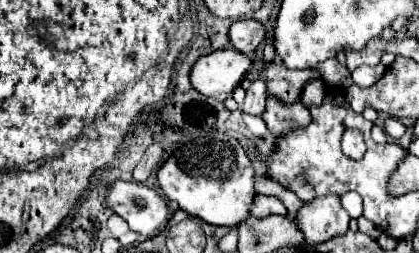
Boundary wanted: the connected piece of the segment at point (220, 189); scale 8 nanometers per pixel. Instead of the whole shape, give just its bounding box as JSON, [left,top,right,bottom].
[158,137,256,227]

